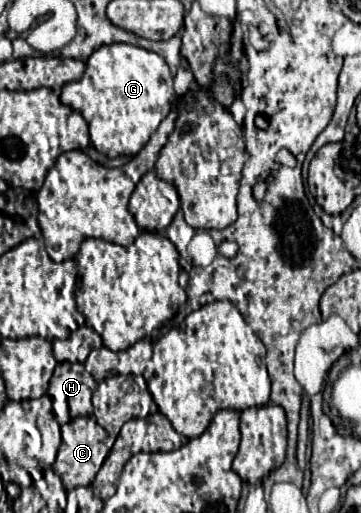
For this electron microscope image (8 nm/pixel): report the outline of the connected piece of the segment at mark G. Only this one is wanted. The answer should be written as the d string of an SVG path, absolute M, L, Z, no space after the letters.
M132 44L100 46L78 82L62 86L60 100L80 112L90 126L92 146L108 158L136 156L176 104L172 72L162 56Z

